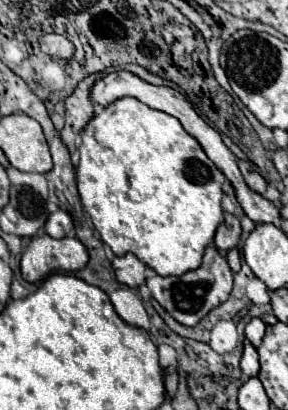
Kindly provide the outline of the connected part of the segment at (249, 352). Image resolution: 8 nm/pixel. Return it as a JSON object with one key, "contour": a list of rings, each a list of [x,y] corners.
{"contour":[[[247,338],[243,340],[241,370],[243,370],[247,376],[257,376],[257,372],[259,372],[259,356],[257,356],[257,350],[253,348],[253,344],[251,344]]]}

